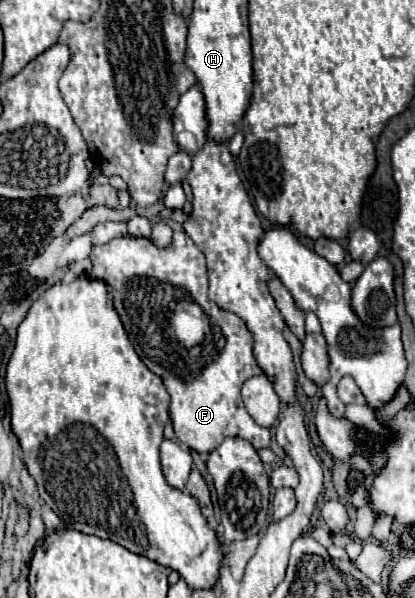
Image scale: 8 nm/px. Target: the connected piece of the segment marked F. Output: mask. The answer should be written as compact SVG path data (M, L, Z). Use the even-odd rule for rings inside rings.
M175 231L173 243L167 249L157 249L147 237L117 237L107 245L95 245L91 261L91 277L109 285L113 305L137 355L149 371L163 379L167 393L171 395L169 417L177 439L197 453L211 453L225 437L237 435L247 439L255 449L267 449L271 443L269 429L259 427L253 421L239 395L241 385L249 377L263 373L253 359L253 337L235 313L217 307L207 297L205 257L187 233ZM183 295L201 305L213 323L209 323L201 347L185 349L167 333L169 317Z

